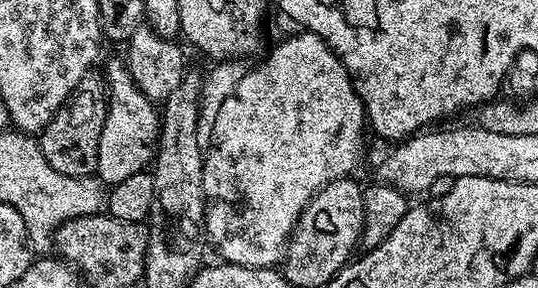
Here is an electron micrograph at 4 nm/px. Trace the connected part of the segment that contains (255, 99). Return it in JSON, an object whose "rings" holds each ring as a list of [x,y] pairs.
{"rings":[[[305,30],[295,31],[295,36],[282,40],[255,68],[251,67],[240,78],[236,90],[228,98],[224,98],[224,106],[213,118],[210,136],[214,139],[214,145],[209,145],[202,161],[204,170],[204,194],[206,195],[206,234],[211,245],[218,247],[218,252],[223,261],[228,264],[239,264],[249,268],[273,268],[283,259],[286,242],[294,233],[296,222],[300,214],[306,209],[306,204],[311,198],[334,180],[345,180],[351,175],[350,172],[358,164],[358,155],[362,152],[362,127],[368,124],[366,109],[362,99],[356,94],[354,80],[344,65],[338,61],[335,54],[319,36]]]}

